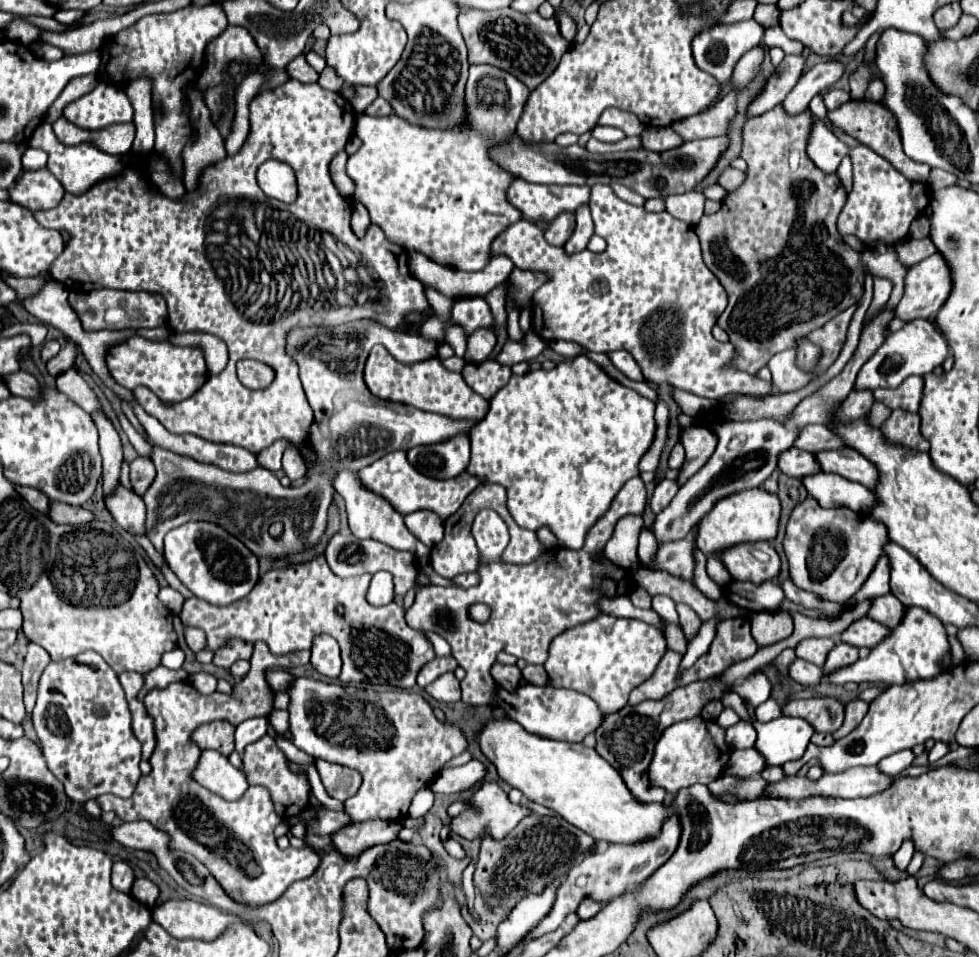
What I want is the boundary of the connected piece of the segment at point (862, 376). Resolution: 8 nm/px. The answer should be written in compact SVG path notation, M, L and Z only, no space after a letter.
M915 319L903 325L899 331L891 333L887 341L877 349L877 353L861 367L855 389L877 389L877 387L899 387L911 375L927 375L935 367L943 365L949 355L949 345L945 337L937 331L933 321L929 319Z

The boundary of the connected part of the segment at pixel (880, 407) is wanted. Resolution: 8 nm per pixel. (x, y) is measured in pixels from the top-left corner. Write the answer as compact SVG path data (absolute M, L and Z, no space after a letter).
M875 403L873 405L873 411L869 411L869 421L873 423L873 427L881 427L885 423L885 419L891 415L891 409L883 403Z

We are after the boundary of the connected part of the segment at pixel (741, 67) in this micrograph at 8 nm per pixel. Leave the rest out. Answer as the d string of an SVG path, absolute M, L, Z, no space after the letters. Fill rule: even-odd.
M755 47L753 51L749 51L747 55L741 57L741 61L737 63L735 71L733 71L733 77L731 77L731 87L741 87L741 85L747 85L755 73L759 71L761 67L761 61L763 61L763 49L761 47Z

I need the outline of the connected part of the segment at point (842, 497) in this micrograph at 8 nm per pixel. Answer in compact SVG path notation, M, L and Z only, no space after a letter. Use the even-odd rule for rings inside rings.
M815 473L803 477L809 497L817 499L821 507L849 507L857 513L867 513L875 505L875 495L861 483L841 479L839 475Z

